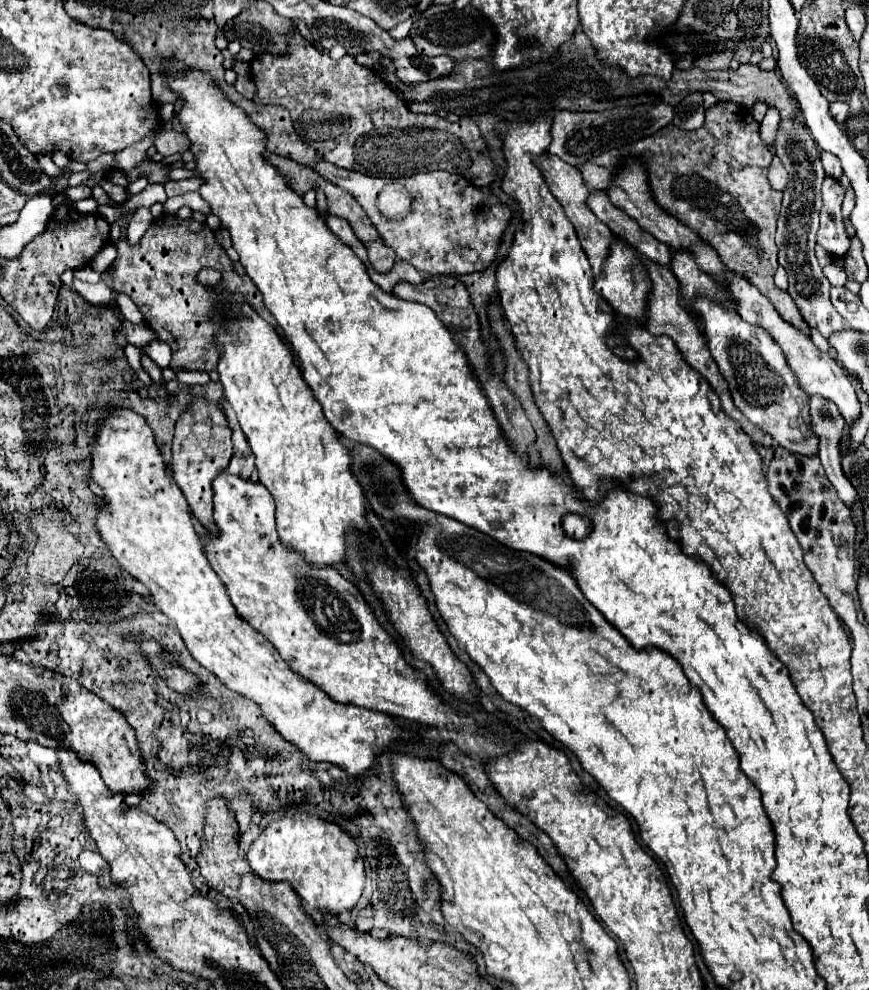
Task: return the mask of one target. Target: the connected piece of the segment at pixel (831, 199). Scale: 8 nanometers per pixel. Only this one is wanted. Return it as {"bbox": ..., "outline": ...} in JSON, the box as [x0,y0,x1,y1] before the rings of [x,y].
{"bbox":[817,178,849,258],"outline":[[[827,178],[823,184],[823,208],[821,208],[821,226],[817,232],[817,242],[835,258],[841,258],[849,250],[849,236],[841,218],[843,188],[839,180]]]}

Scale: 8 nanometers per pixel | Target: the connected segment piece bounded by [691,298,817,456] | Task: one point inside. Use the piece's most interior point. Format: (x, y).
(763, 388)

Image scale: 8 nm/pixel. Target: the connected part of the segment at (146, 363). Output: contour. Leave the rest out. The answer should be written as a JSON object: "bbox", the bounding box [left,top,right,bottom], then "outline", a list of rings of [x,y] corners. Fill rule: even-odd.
{"bbox":[141,354,163,382],"outline":[[[143,354],[143,358],[141,358],[141,366],[149,372],[149,376],[153,378],[153,382],[163,382],[163,380],[161,380],[161,368],[159,368],[149,356]]]}

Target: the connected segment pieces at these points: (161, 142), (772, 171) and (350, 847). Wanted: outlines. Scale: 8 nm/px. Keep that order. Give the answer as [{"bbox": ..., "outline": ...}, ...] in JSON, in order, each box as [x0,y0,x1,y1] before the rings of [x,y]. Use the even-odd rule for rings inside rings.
[{"bbox":[155,130,189,156],"outline":[[[161,130],[161,132],[155,134],[155,148],[157,148],[159,154],[171,156],[171,154],[189,150],[189,140],[181,132],[175,132],[175,130],[165,132],[165,130]]]},{"bbox":[769,156,787,192],"outline":[[[777,156],[773,158],[773,162],[771,162],[771,166],[769,166],[769,182],[771,182],[771,186],[773,186],[775,190],[779,190],[779,192],[785,190],[787,172],[785,172],[785,168],[783,168],[783,164],[781,164],[781,160],[779,160]]]},{"bbox":[245,816,365,916],"outline":[[[301,816],[271,822],[251,844],[245,858],[261,880],[289,882],[309,908],[315,906],[323,912],[339,916],[341,912],[349,912],[361,898],[355,894],[357,888],[359,892],[363,890],[365,872],[357,844],[345,830],[337,824],[325,822],[323,818]]]}]

